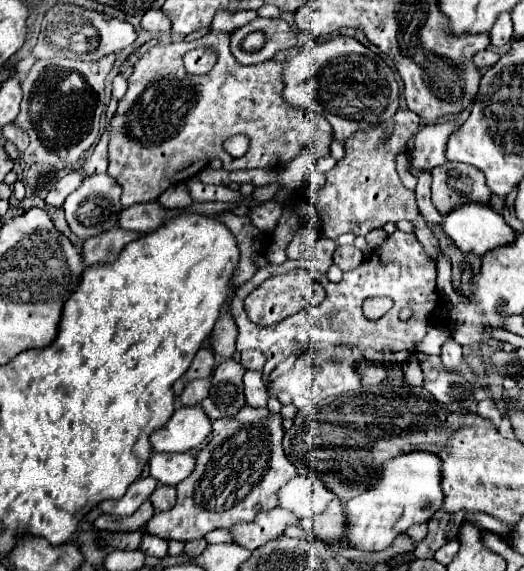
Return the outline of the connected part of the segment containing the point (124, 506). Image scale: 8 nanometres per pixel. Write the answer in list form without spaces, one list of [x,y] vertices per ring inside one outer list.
[[[154,477],[136,479],[136,481],[128,487],[128,491],[126,491],[126,495],[124,495],[122,499],[102,501],[102,503],[98,503],[96,507],[98,507],[102,513],[112,513],[112,515],[120,515],[120,517],[130,515],[130,513],[134,513],[134,511],[152,495],[152,491],[156,489],[156,485],[158,485],[158,481],[156,481]]]

